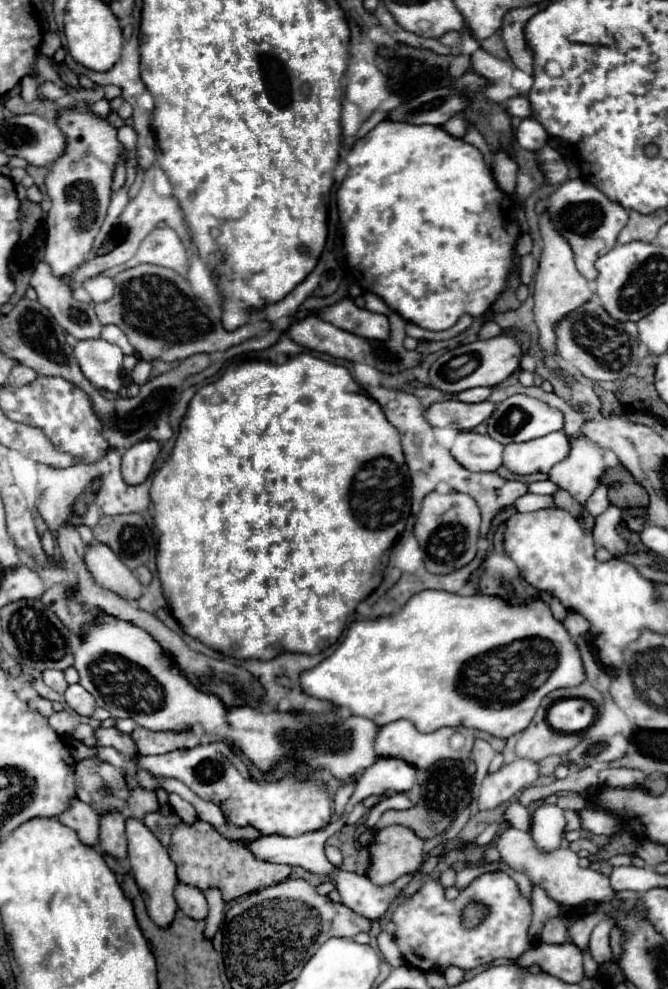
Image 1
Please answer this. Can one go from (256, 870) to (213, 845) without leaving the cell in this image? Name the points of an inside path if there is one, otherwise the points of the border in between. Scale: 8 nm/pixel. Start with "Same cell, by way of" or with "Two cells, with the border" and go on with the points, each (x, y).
Same cell, by way of (252, 873)

